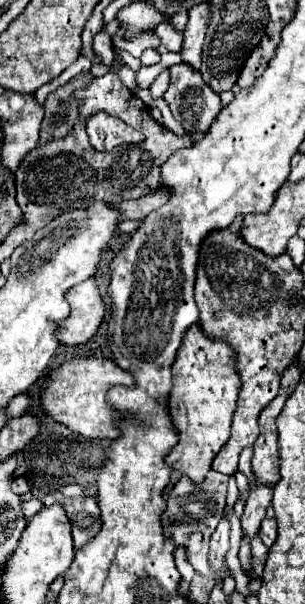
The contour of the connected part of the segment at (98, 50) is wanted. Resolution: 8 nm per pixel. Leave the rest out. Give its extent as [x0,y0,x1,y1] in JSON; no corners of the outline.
[93,27,113,66]

